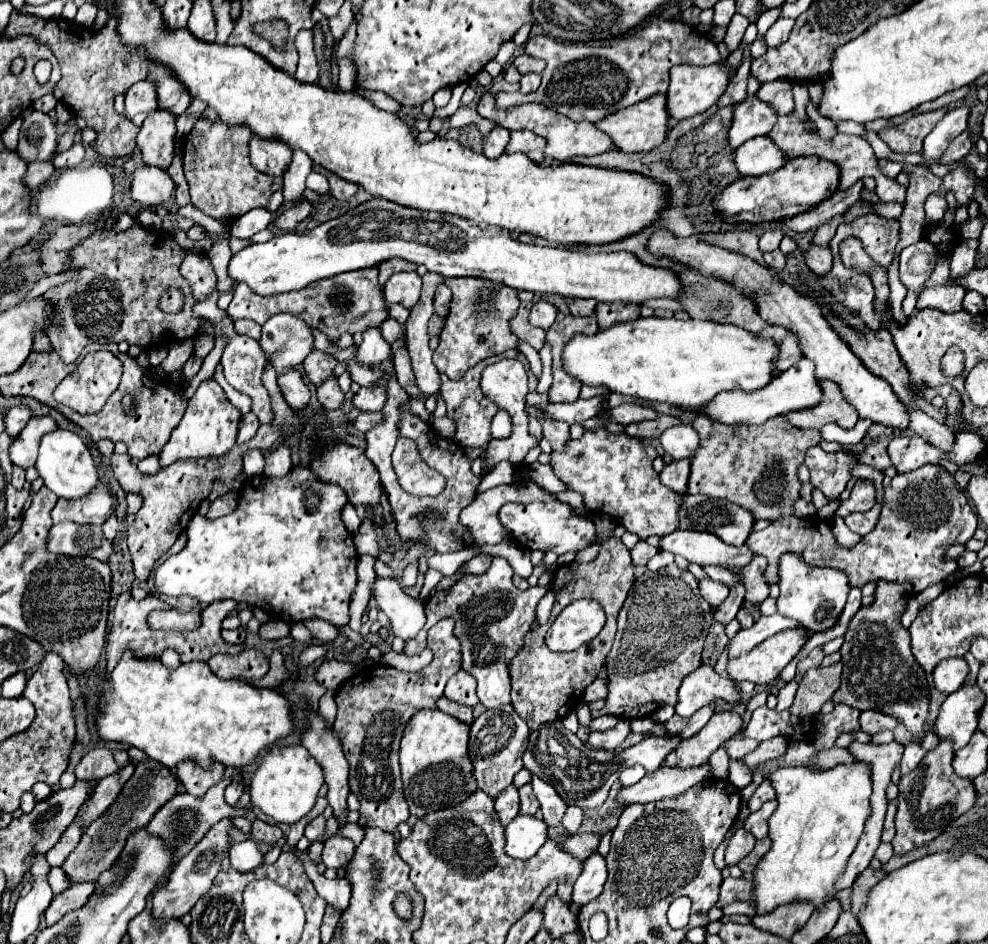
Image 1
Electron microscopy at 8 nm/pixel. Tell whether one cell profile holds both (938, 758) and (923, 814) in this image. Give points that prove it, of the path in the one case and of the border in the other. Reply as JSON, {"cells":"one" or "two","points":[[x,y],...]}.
{"cells":"one","points":[[929,786]]}

